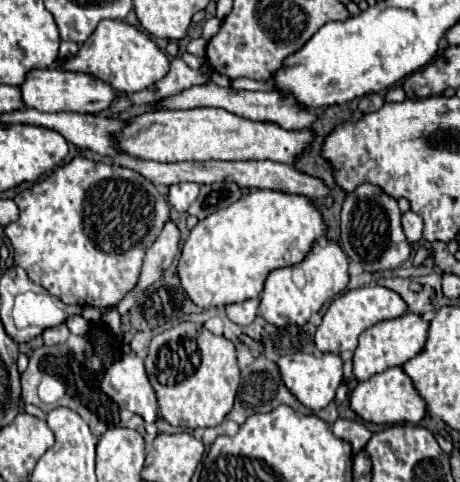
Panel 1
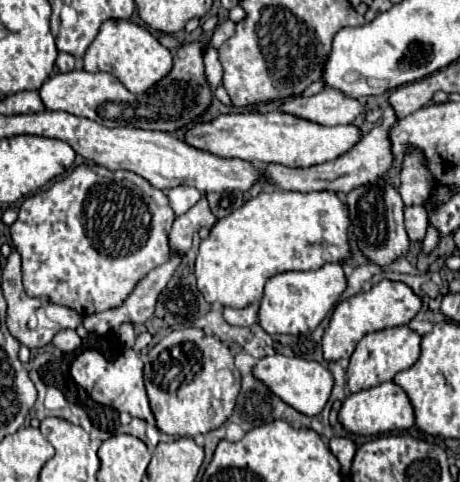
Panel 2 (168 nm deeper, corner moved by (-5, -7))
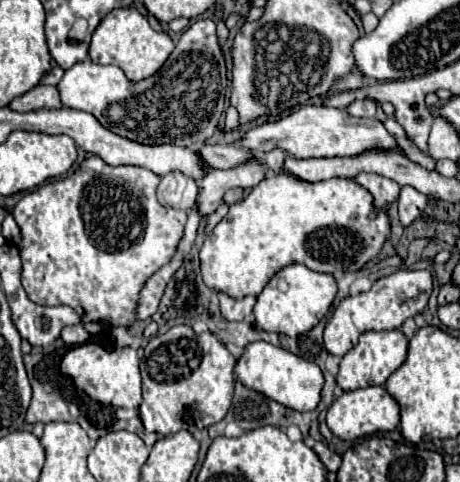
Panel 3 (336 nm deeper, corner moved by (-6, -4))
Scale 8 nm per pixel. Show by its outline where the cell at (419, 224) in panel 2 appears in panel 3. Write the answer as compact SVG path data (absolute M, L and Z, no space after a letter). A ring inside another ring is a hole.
M403 186L401 194L399 194L399 218L401 224L407 228L411 226L425 210L427 206L427 196L421 194L419 190L411 188L411 186Z

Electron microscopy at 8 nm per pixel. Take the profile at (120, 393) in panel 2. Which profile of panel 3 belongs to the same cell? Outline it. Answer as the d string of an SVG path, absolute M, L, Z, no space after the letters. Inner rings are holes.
M86 342L65 354L65 358L61 360L61 370L73 378L77 388L87 392L89 398L101 404L111 404L115 408L139 408L142 402L142 378L135 348L116 347L113 352L107 352L99 344Z

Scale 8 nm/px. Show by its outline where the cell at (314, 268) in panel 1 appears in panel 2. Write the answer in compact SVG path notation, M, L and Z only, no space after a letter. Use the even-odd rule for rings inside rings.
M326 263L316 271L284 271L268 279L264 297L260 301L258 323L260 327L274 335L274 333L290 333L290 335L304 335L312 333L320 321L334 309L340 295L346 289L346 277L338 263Z

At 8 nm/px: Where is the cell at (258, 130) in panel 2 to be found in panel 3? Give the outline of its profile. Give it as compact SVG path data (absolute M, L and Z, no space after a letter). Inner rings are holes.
M301 106L291 114L255 126L243 134L239 144L255 154L265 154L275 148L281 148L293 158L333 158L333 156L357 156L371 148L381 150L399 150L395 138L385 130L385 126L375 118L355 118L339 108L323 106Z

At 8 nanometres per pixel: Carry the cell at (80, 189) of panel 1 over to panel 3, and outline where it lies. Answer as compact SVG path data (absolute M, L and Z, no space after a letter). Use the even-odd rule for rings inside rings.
M85 166L63 180L49 182L27 192L13 208L21 228L19 256L23 260L21 282L27 296L41 306L71 306L83 322L109 320L113 326L129 326L135 320L139 290L147 278L171 260L187 222L185 210L173 210L157 200L159 176L139 166Z

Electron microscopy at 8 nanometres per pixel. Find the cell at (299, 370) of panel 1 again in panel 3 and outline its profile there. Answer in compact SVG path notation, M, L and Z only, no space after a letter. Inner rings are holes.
M251 342L247 344L243 356L235 364L237 378L251 390L265 394L267 398L289 406L297 412L311 412L321 402L321 390L325 384L323 372L315 362L307 362L279 346L269 342Z

